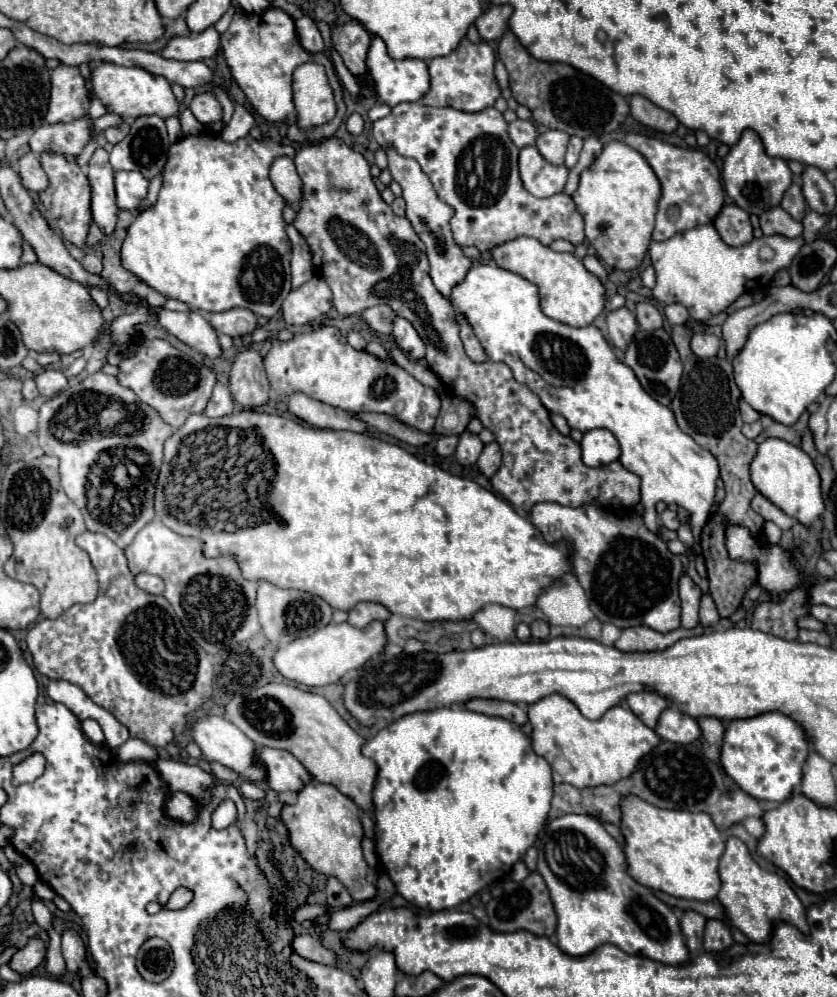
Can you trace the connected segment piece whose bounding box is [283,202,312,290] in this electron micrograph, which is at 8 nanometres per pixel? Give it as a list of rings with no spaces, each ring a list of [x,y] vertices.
[[[287,202],[283,210],[283,217],[286,222],[286,232],[292,242],[292,288],[300,288],[304,282],[312,276],[312,264],[310,264],[310,250],[302,234],[293,226],[296,213],[290,203]]]

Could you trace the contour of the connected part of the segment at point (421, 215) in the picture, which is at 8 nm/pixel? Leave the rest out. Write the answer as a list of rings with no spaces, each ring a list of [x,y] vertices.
[[[386,146],[386,156],[388,156],[388,170],[392,174],[392,180],[396,180],[402,186],[402,198],[406,202],[406,218],[410,220],[414,232],[420,236],[420,240],[426,246],[426,256],[430,260],[430,278],[436,286],[436,290],[444,296],[450,298],[452,288],[460,284],[466,276],[466,272],[472,268],[472,260],[464,256],[462,248],[454,242],[452,230],[450,230],[450,218],[454,216],[452,206],[442,202],[430,182],[430,178],[422,172],[420,164],[414,158],[400,156],[392,146]]]

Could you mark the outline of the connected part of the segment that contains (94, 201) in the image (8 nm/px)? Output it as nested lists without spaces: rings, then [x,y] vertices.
[[[98,148],[90,158],[88,180],[92,188],[92,196],[90,196],[92,220],[100,226],[104,234],[114,234],[120,208],[116,206],[114,170],[108,162],[108,152],[104,148]]]

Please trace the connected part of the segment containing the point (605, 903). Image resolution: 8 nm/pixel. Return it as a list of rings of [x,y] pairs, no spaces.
[[[566,814],[548,824],[548,832],[554,844],[538,844],[538,872],[548,884],[556,914],[558,914],[558,948],[568,956],[586,956],[602,944],[614,944],[626,954],[644,956],[668,966],[682,966],[690,960],[688,946],[684,942],[680,922],[674,912],[658,900],[650,888],[638,884],[628,874],[628,862],[622,846],[604,830],[604,826],[592,816]]]

